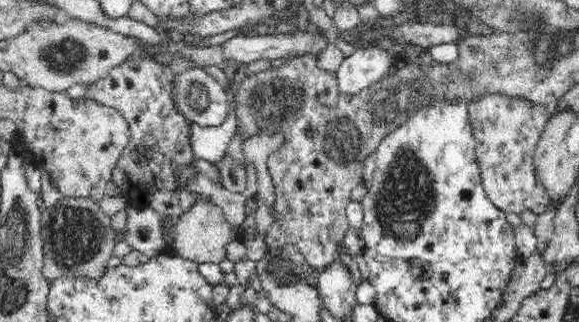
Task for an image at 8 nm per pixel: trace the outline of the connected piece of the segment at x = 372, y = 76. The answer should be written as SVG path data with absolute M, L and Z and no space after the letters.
M355 45L354 50L352 55L343 59L336 72L338 87L349 95L377 83L392 71L391 50L371 45Z

